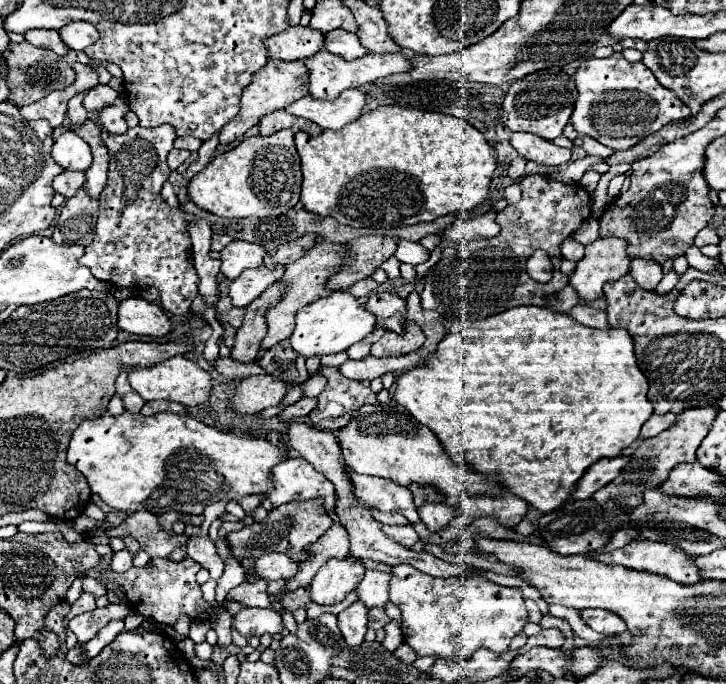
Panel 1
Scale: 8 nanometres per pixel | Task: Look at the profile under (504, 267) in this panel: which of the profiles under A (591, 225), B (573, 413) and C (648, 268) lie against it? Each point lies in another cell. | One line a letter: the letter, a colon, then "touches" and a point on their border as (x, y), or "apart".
A: touches (580, 225)
B: touches (495, 313)
C: apart

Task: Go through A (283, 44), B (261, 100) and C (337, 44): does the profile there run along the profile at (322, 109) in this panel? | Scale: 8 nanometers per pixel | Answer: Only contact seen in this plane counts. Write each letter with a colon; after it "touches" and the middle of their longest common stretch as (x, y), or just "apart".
A: apart
B: touches (294, 101)
C: apart

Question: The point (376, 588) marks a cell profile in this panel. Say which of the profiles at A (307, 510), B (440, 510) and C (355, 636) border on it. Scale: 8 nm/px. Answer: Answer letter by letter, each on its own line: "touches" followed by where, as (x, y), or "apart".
A: apart
B: apart
C: touches (363, 604)

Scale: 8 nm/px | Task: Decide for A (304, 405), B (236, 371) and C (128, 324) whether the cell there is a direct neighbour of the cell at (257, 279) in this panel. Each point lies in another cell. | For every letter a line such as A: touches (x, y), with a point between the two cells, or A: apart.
A: apart
B: apart
C: apart

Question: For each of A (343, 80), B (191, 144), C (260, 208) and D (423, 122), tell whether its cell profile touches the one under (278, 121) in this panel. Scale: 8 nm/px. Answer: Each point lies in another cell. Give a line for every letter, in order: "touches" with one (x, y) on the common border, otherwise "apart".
A: apart
B: apart
C: touches (277, 131)
D: touches (309, 133)

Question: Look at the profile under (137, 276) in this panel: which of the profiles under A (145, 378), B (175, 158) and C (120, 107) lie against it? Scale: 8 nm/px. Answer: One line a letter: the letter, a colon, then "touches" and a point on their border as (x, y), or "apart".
A: apart
B: touches (166, 160)
C: touches (113, 133)

